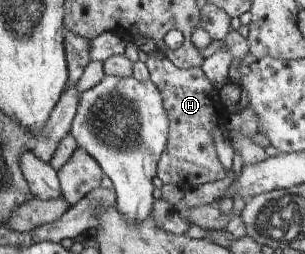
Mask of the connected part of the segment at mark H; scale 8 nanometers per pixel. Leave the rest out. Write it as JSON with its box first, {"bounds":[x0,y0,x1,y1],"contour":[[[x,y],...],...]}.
{"bounds":[145,55,229,187],"contour":[[[149,55],[145,65],[149,70],[149,77],[165,95],[165,111],[169,111],[169,123],[173,123],[173,131],[169,131],[169,147],[165,146],[165,155],[161,154],[161,167],[157,167],[157,175],[164,184],[175,184],[189,187],[219,181],[225,177],[225,169],[219,161],[217,147],[213,141],[213,131],[221,129],[223,135],[229,123],[228,112],[222,102],[220,90],[208,79],[201,67],[182,70],[171,63],[166,57],[152,57]]]}

